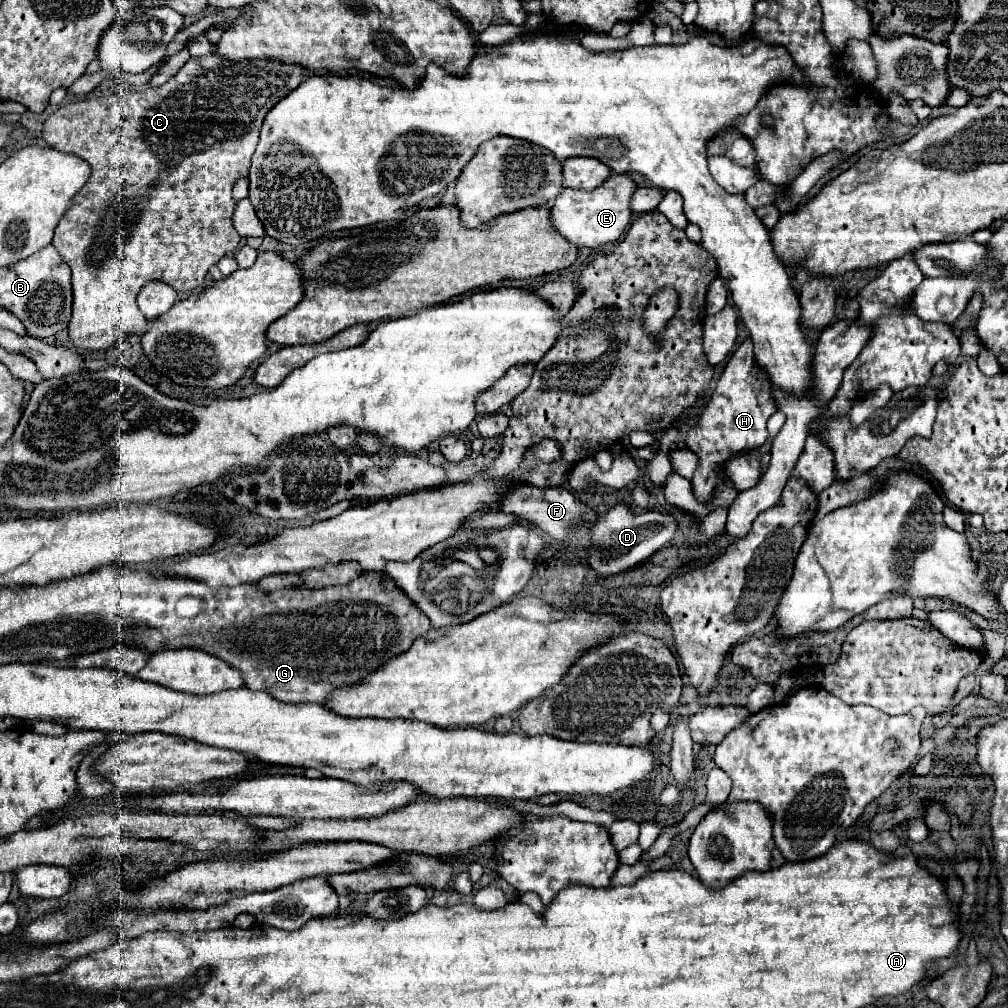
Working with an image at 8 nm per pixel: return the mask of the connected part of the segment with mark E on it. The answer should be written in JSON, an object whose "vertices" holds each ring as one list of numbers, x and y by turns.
{"vertices":[[612,173,598,189,594,191,578,191,578,189,564,189,558,197,554,207,550,209,552,227,572,245,596,249,606,243,614,243,622,237,632,221,632,211,628,209,628,199,636,189,634,181,628,175]]}

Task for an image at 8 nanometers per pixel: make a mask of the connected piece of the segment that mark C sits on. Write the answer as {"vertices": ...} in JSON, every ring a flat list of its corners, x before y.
{"vertices":[[214,53,214,55,202,57,202,59,190,59,174,77,170,77,160,87,148,87,146,91,136,91,136,93,118,93,118,95,102,97,102,99,76,101,76,103,60,107,56,113,52,113,46,119,44,131,42,131,44,141,50,147,54,147,56,151,74,153,74,155,86,159,90,163,90,167,92,167,90,181,76,195,76,199,72,201,70,209,60,219,60,223,56,227,56,233,54,233,54,239,52,239,52,245,60,251,60,255,64,257,64,261,72,269,74,303,72,303,72,319,70,319,70,325,68,325,68,335,70,335,70,341,74,343,74,347,78,351,110,351,120,339,124,339,128,335,146,333,148,321,140,313,140,309,136,305,136,297,138,297,138,291,148,281,160,279,160,281,168,283,168,285,176,287,176,291,196,289,204,281,206,271,212,265,216,265,220,257,224,257,228,253,234,253,240,247,240,235,236,233,236,229,232,225,232,215,234,215,234,207,236,207,236,201,232,197,232,187,236,183,236,177,248,175,250,157,252,157,252,153,256,149,260,127,262,127,262,121,264,121,266,113,282,97,286,97,294,87,300,85,302,75,304,75,304,69,300,65,284,65,280,61,266,61,266,59,228,61,228,59,224,59,224,57]]}

